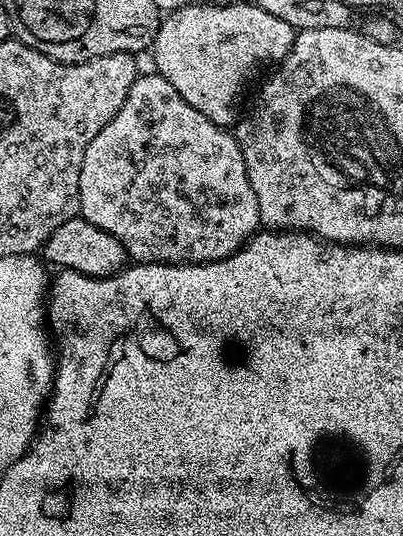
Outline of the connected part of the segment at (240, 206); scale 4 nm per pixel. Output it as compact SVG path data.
M149 73L135 78L120 112L116 112L116 116L112 116L112 120L108 120L100 132L96 132L92 144L88 144L84 152L84 164L80 164L80 214L114 236L125 248L127 259L135 263L168 262L171 266L185 266L227 258L260 230L260 204L256 204L256 192L252 192L248 168L244 168L244 156L240 152L238 139L227 127L212 124L208 116L196 112L196 108L192 108L192 104L188 104L188 100L184 100L184 96L180 96L180 92L176 92L176 88L172 88L172 84L168 84L168 80L164 80L161 74Z

